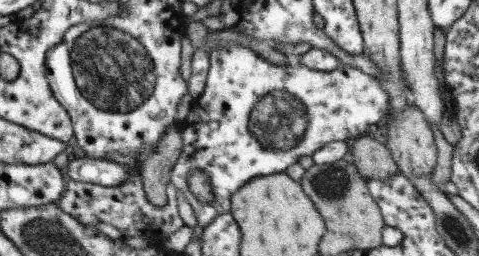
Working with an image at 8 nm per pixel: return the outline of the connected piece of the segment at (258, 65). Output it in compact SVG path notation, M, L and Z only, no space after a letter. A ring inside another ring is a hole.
M216 34L210 46L210 68L204 92L196 100L192 100L188 116L178 124L182 150L176 164L172 166L168 184L172 184L178 196L192 206L198 224L206 228L210 222L216 220L216 216L228 214L232 210L230 196L238 188L244 188L244 184L248 184L252 178L286 172L288 166L298 164L300 156L312 156L328 142L354 140L358 136L364 136L368 126L380 126L380 120L388 112L386 100L388 96L380 88L378 80L352 64L340 64L332 72L308 68L302 62L272 64L240 42L222 44ZM192 168L202 168L208 174L216 196L214 204L200 204L198 200L186 196L186 176Z

